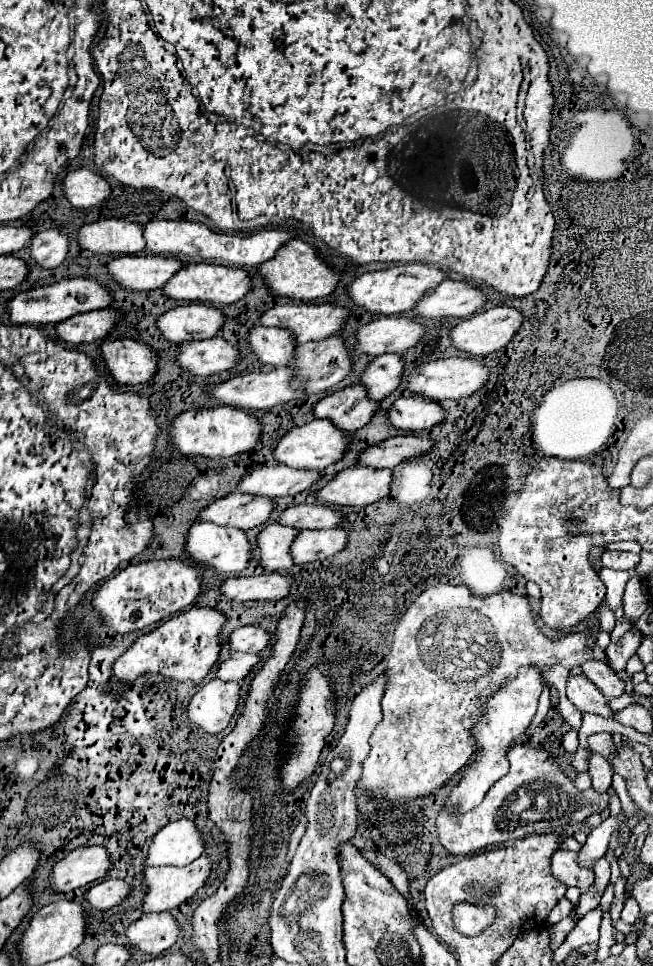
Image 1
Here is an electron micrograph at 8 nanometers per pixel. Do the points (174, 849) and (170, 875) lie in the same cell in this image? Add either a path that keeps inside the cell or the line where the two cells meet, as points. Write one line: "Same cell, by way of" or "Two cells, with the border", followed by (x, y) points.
Two cells, with the border (145, 866), (183, 867), (187, 866), (187, 864), (191, 864), (193, 860), (196, 860), (197, 858), (199, 858), (199, 856), (202, 856), (204, 853)

